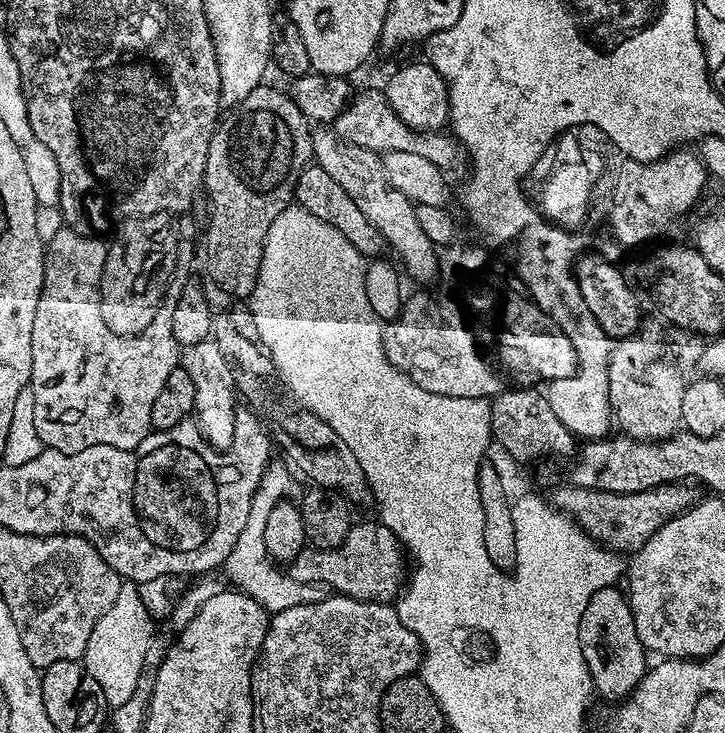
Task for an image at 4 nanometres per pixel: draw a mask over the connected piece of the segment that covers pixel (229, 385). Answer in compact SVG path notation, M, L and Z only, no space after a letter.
M209 338L198 342L198 346L187 349L186 367L190 382L194 382L194 419L196 428L210 447L227 450L234 442L234 422L238 411L236 374L231 362L218 350L216 341Z

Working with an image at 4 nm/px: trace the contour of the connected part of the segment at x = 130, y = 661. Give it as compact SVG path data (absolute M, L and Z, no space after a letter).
M123 581L118 598L92 627L88 637L85 668L100 689L103 701L113 709L118 708L134 694L139 676L144 669L147 648L155 635L154 618L145 608L135 581Z

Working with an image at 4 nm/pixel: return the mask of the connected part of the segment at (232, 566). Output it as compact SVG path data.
M276 462L269 463L268 467L264 469L260 488L254 494L250 506L250 518L246 518L242 534L238 534L238 542L234 542L234 550L230 550L228 559L222 565L223 571L228 571L229 578L236 583L233 585L239 591L257 598L263 596L262 594L273 594L272 600L265 597L261 599L265 612L271 615L276 615L293 606L313 604L316 601L327 599L328 596L327 591L321 585L298 582L291 576L280 578L280 574L276 570L278 568L268 561L266 553L268 519L276 504L292 496L290 494L292 492L293 473L289 472Z

